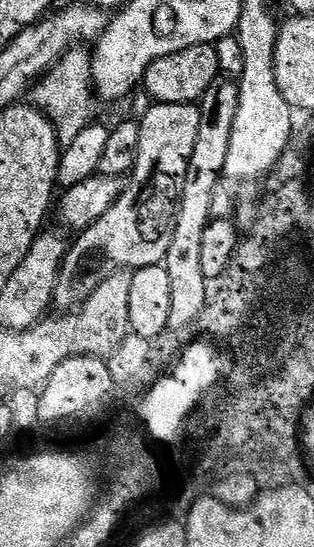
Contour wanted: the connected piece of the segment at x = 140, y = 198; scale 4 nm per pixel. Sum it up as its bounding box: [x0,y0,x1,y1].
[51,104,199,315]

